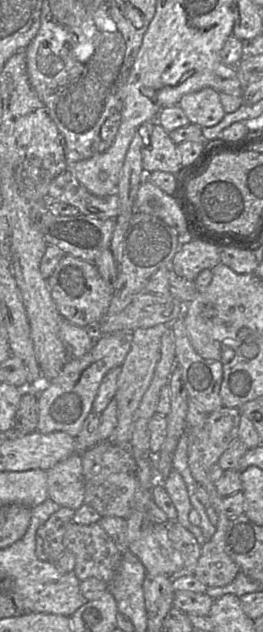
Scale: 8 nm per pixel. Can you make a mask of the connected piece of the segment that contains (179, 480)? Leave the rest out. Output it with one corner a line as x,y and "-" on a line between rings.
172,468
163,487
175,506
179,523
195,536
200,546
203,546
209,539
198,526
192,524
188,519
188,514
193,507
188,489
180,473

